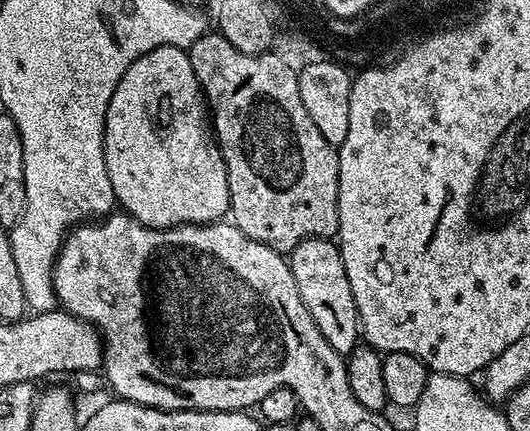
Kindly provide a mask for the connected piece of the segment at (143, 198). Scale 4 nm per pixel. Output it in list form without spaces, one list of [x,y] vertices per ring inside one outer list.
[[[158,46],[130,65],[120,84],[116,84],[116,92],[112,92],[106,113],[106,133],[102,139],[114,201],[140,226],[164,231],[173,226],[214,224],[229,215],[226,165],[208,117],[202,85],[196,80],[189,53],[183,47]]]

